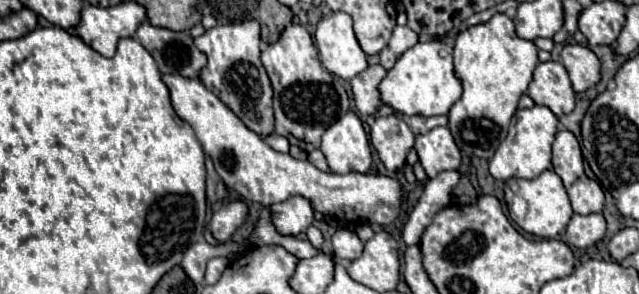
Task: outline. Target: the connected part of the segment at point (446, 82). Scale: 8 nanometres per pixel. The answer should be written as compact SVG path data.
M417 43L405 51L395 67L387 71L387 77L379 85L381 99L385 105L401 111L403 115L447 115L451 105L461 97L461 79L453 67L453 45L451 43Z

